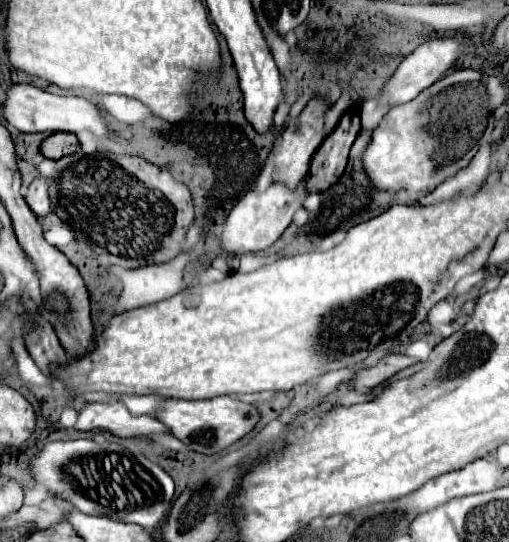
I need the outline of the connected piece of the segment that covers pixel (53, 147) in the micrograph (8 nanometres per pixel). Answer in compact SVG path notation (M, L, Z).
M57 132L57 134L51 134L47 140L43 140L41 152L43 152L43 156L47 156L51 160L59 160L63 156L75 154L77 146L79 146L79 140L75 134Z

